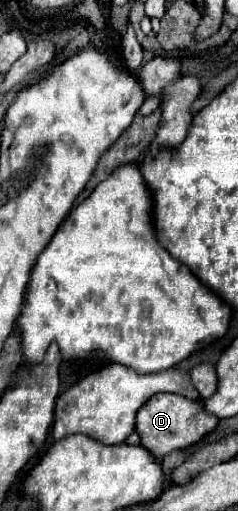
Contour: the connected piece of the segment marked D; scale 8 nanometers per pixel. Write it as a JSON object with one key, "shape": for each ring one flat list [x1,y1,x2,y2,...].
{"shape":[[159,393,153,395,137,413,137,431,141,433,141,445,149,449,157,461,161,461,167,453,187,449,201,441,207,433,217,427,219,419,203,409,203,401,193,401,181,395]]}

